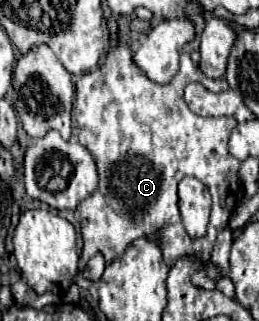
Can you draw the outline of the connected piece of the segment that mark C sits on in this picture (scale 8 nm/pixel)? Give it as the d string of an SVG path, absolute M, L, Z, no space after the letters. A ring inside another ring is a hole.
M119 40L107 54L103 66L87 72L85 76L79 78L77 82L77 92L75 92L75 122L77 122L77 138L79 144L85 146L99 168L99 188L95 196L89 196L79 204L81 212L81 236L83 236L83 254L81 254L78 268L82 270L82 264L87 264L91 254L105 254L107 264L113 258L119 258L125 248L139 236L149 236L151 232L159 230L161 232L161 250L163 258L169 266L173 266L177 260L185 256L195 256L201 264L209 262L211 250L215 244L217 234L227 226L233 208L237 202L243 198L243 188L239 182L239 168L241 162L229 154L229 138L231 132L237 126L235 118L201 118L195 116L185 100L183 100L183 88L189 82L199 82L209 90L225 92L229 90L229 84L225 78L211 80L209 76L203 76L201 70L197 70L191 62L191 52L183 50L181 60L179 60L179 70L167 84L155 84L149 80L139 66L133 60L133 48L129 42ZM185 176L195 176L201 180L213 198L213 208L211 208L211 222L207 228L207 234L195 242L189 242L189 236L183 228L179 206L177 206L177 184Z

